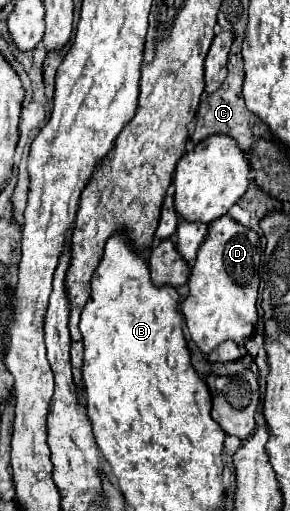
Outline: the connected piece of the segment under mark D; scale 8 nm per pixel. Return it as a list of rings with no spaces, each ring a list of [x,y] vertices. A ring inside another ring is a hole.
[[[228,214],[208,224],[208,238],[200,244],[196,260],[192,264],[192,272],[188,278],[188,296],[182,302],[182,314],[186,320],[186,328],[194,344],[204,352],[210,354],[210,360],[218,362],[234,362],[240,358],[240,350],[236,346],[244,344],[248,336],[254,332],[254,322],[258,320],[256,300],[258,300],[258,266],[260,266],[260,248],[258,248],[258,234]]]

